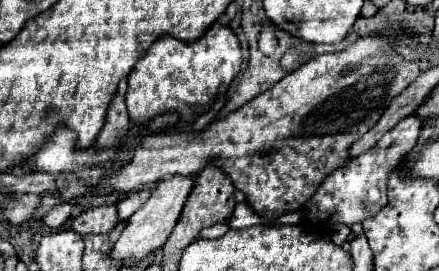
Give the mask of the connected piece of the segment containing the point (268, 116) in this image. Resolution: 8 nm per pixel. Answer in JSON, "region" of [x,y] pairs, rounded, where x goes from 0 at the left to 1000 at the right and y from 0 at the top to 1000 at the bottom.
{"region":[[[877,100],[859,122],[818,137],[772,196],[718,203],[677,262],[645,284],[626,321],[585,351],[513,439],[476,461],[458,498],[444,498],[440,483],[431,483],[421,513],[376,491],[317,498],[303,542],[303,587],[239,646],[212,690],[175,661],[171,638],[134,638],[125,661],[125,712],[93,712],[93,756],[39,845],[71,845],[75,823],[93,815],[98,793],[134,749],[198,720],[317,705],[353,668],[399,653],[403,638],[453,638],[476,587],[499,587],[503,624],[513,624],[531,683],[563,720],[563,749],[585,793],[622,808],[645,786],[667,786],[713,727],[718,690],[763,616],[795,594],[795,535],[841,483],[886,373],[950,292],[954,225],[923,225],[913,203],[882,203],[882,173],[950,173],[954,159],[950,114]]]}

